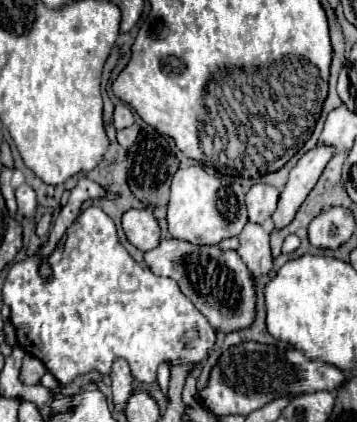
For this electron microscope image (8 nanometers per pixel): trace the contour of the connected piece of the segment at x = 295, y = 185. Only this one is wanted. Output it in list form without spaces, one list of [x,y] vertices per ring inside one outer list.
[[[318,143],[296,163],[296,167],[290,171],[286,189],[280,195],[278,209],[272,215],[272,223],[276,229],[286,227],[294,219],[298,207],[304,203],[304,199],[308,197],[308,193],[312,191],[312,187],[316,185],[324,167],[332,157],[334,157],[334,147]]]

